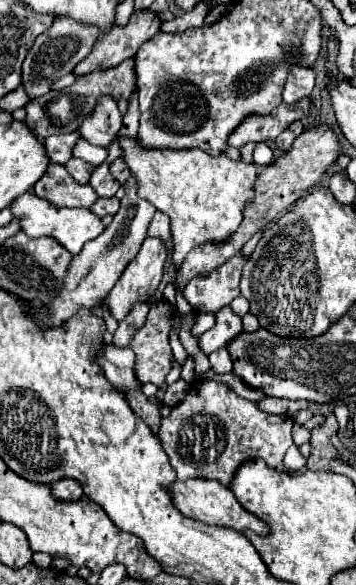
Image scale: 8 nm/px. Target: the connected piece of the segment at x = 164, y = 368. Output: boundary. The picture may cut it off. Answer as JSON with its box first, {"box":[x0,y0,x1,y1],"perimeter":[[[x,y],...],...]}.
{"box":[130,301,180,387],"perimeter":[[[154,301],[150,303],[150,311],[146,315],[146,323],[134,333],[130,341],[130,349],[136,353],[136,365],[134,365],[134,375],[140,383],[154,383],[156,387],[164,385],[166,373],[172,369],[172,351],[168,343],[168,333],[172,327],[180,331],[180,313],[168,303],[168,301]]]}

